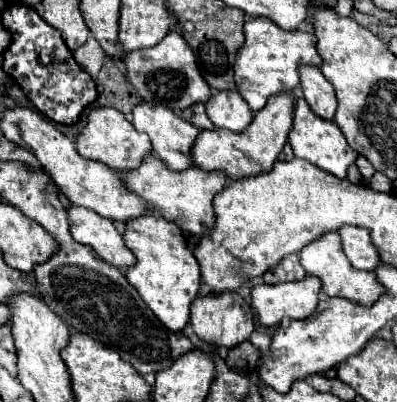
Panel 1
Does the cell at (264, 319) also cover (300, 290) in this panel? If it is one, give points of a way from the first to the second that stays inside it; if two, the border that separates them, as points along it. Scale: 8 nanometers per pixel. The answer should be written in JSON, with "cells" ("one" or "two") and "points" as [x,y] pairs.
{"cells":"one","points":[[281,304]]}

